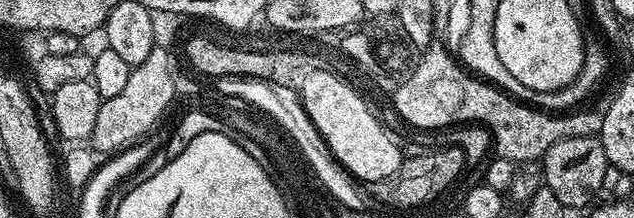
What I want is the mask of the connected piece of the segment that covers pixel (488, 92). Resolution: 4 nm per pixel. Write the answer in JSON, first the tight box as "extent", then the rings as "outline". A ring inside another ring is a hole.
{"extent":[392,43,604,163],"outline":[[[431,43],[421,54],[421,69],[392,103],[408,124],[421,130],[424,125],[438,125],[452,121],[456,126],[477,123],[489,130],[492,149],[499,157],[515,163],[534,163],[541,159],[554,143],[581,136],[598,137],[604,127],[604,112],[599,109],[578,107],[573,111],[554,112],[535,109],[509,93],[479,79],[467,71],[439,43]]]}

